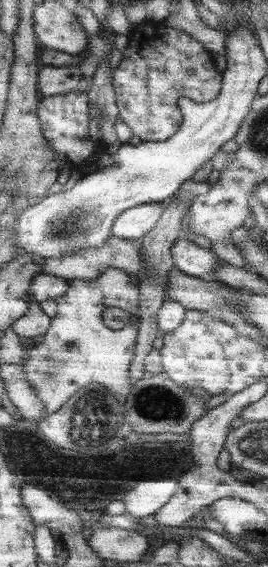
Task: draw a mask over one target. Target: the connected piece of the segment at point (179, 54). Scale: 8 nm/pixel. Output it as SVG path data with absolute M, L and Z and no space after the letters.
M147 20L139 25L133 24L126 52L123 53L123 60L112 75L112 83L119 107L120 122L125 123L133 135L138 136L143 142L164 142L174 136L182 124L178 100L186 98L200 104L209 102L219 94L222 74L215 69L211 61L211 52L193 37L185 35L179 29L167 27L162 22Z

